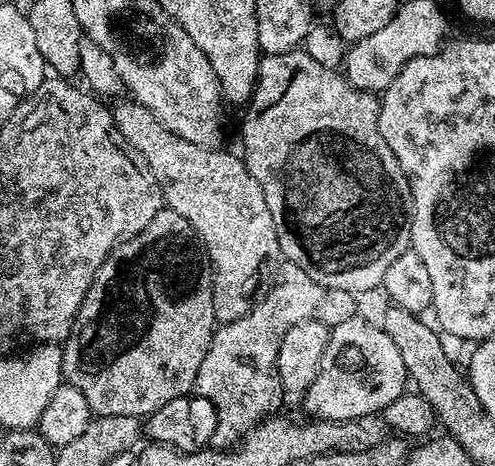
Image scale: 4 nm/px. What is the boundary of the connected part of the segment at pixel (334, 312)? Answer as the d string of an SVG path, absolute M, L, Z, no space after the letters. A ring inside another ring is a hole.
M289 261L283 262L282 280L275 287L263 290L258 298L253 300L250 311L231 323L223 323L217 328L210 342L208 353L204 353L204 361L200 361L200 373L196 373L194 391L202 399L210 402L214 410L214 432L210 435L209 446L214 449L229 449L245 439L263 419L275 414L284 400L284 392L280 385L280 377L276 369L276 353L280 353L280 341L284 341L284 333L292 329L300 321L315 319L332 328L344 321L355 318L359 314L355 292L344 289L332 289L312 281L300 265Z

